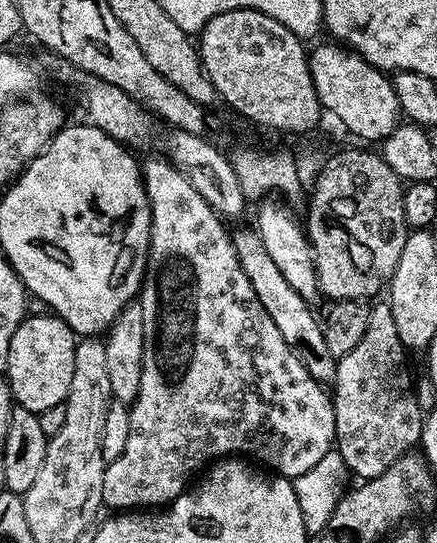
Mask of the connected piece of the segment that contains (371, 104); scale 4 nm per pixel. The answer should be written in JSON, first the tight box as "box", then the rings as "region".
{"box":[309,41,403,142],"region":[[[335,41],[328,42],[318,42],[309,53],[309,72],[322,108],[335,113],[339,125],[355,136],[365,141],[382,142],[400,126],[403,117],[392,80],[356,52]]]}

